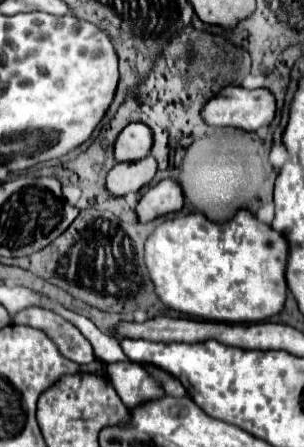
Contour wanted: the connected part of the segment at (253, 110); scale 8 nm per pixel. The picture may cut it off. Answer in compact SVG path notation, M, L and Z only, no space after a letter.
M227 86L227 88L221 88L201 108L201 120L207 126L239 128L239 130L245 130L245 132L255 132L261 126L269 126L273 116L275 116L275 98L273 98L273 94L267 88L247 90L243 86Z

